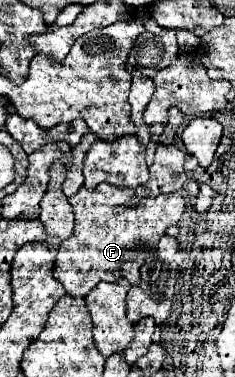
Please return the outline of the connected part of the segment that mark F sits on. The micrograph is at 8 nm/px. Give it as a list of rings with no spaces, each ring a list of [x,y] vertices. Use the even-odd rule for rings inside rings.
[[[100,183],[94,189],[80,187],[80,191],[70,197],[70,205],[76,215],[74,231],[72,235],[60,245],[58,257],[54,261],[54,279],[58,279],[68,295],[74,295],[78,299],[84,299],[100,281],[114,281],[118,277],[126,277],[132,285],[140,281],[140,267],[146,259],[152,257],[156,251],[156,245],[164,231],[170,225],[176,225],[184,213],[184,199],[180,193],[172,195],[158,195],[158,197],[144,197],[136,207],[126,207],[130,201],[130,189],[128,187],[114,187],[108,183]]]

